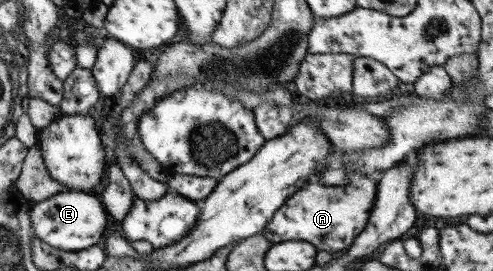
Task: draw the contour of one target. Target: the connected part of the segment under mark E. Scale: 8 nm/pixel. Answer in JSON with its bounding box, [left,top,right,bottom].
[30,190,111,252]

